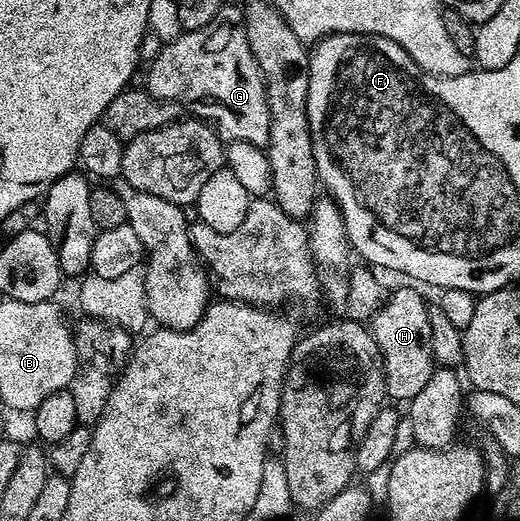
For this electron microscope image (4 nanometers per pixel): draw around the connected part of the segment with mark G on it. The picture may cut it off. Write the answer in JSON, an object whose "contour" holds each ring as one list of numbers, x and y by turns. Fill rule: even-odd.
{"contour":[[240,22,220,23,216,24,217,31,186,30,173,43,164,44,160,48,162,51,154,57,153,64,149,67,147,90,157,99,175,101,185,109,193,107,192,114,216,128,226,140,253,143,264,148,269,141,271,122,265,74,251,49,244,26]]}

